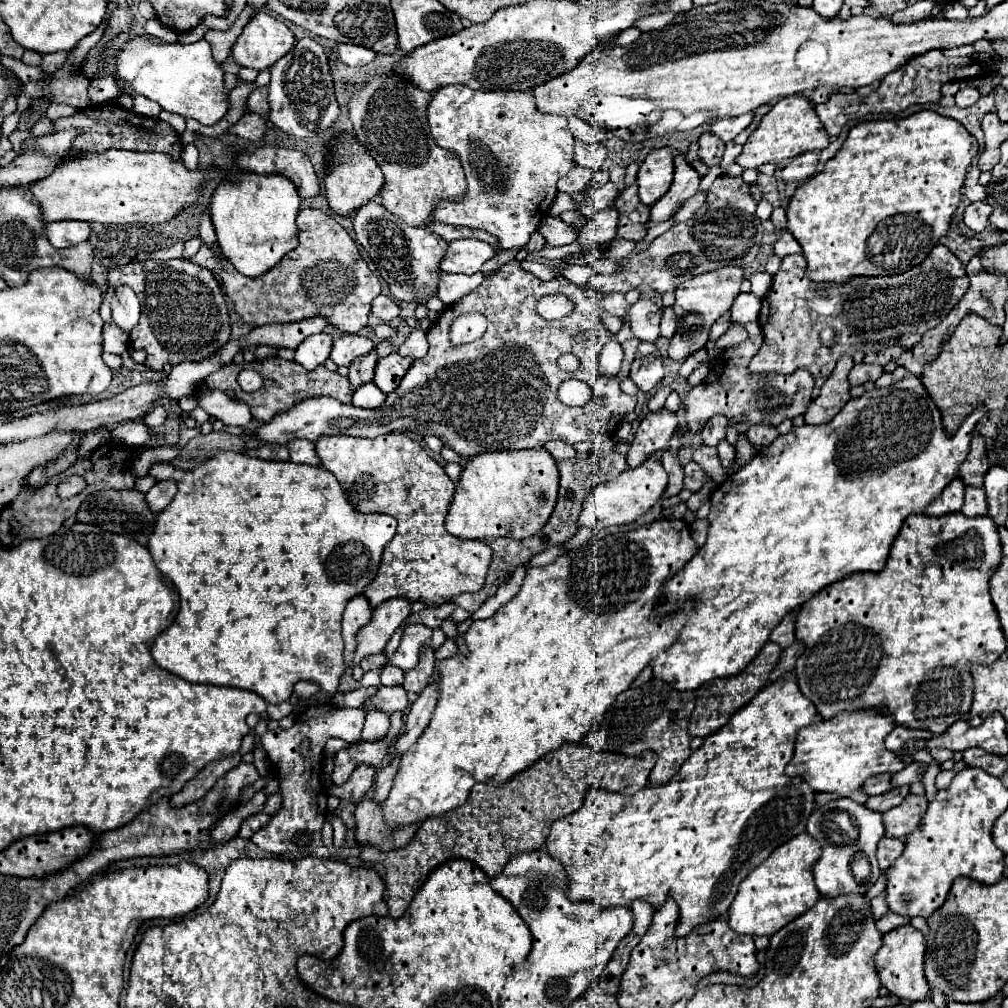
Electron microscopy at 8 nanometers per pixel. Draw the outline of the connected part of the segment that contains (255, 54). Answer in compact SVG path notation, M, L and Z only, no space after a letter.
M258 11L232 45L232 57L240 67L268 69L294 45L292 31L276 17Z

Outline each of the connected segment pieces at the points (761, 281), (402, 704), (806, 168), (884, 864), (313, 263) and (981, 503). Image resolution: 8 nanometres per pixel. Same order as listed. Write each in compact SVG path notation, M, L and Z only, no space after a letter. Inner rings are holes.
M754 273L750 277L750 283L752 283L752 293L754 295L766 297L766 291L770 289L770 283L772 283L772 275L768 275L768 273Z
M380 685L378 693L364 701L364 709L366 707L376 707L386 713L404 711L408 707L408 691L402 685L398 685L398 687L382 687Z
M802 153L794 157L784 169L782 169L782 181L784 183L802 183L810 175L816 173L818 153Z
M882 837L880 843L878 843L878 851L876 851L876 859L878 859L880 869L888 869L902 855L902 851L904 851L902 841Z
M304 209L298 213L296 225L300 245L284 255L282 261L276 263L268 273L254 279L242 275L230 261L226 261L218 243L202 243L200 251L190 261L210 269L218 277L226 299L234 305L236 315L250 327L326 315L326 319L330 319L330 323L340 331L358 333L368 323L372 301L380 293L378 277L362 259L348 231L326 211ZM318 265L320 271L312 271Z
M966 487L966 503L962 507L962 513L968 515L968 517L978 517L978 515L988 513L988 503L986 503L984 489Z

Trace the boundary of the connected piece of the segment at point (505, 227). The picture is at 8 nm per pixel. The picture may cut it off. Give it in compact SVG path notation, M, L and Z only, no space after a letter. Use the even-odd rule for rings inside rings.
M446 85L434 93L428 107L428 123L438 145L458 153L468 181L468 191L462 199L438 201L432 217L448 225L482 229L498 239L496 249L524 247L530 235L538 229L538 223L548 215L548 209L558 193L558 179L574 167L574 137L570 135L568 119L564 115L538 111L530 91L474 91L466 85Z

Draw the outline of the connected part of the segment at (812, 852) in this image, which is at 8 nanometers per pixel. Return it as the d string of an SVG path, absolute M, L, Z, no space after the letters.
M800 833L774 849L772 855L754 871L750 871L748 877L740 883L738 893L728 909L730 927L738 933L770 937L780 927L808 911L820 899L820 891L816 889L812 875L812 863L816 863L820 853L820 843L808 833Z

